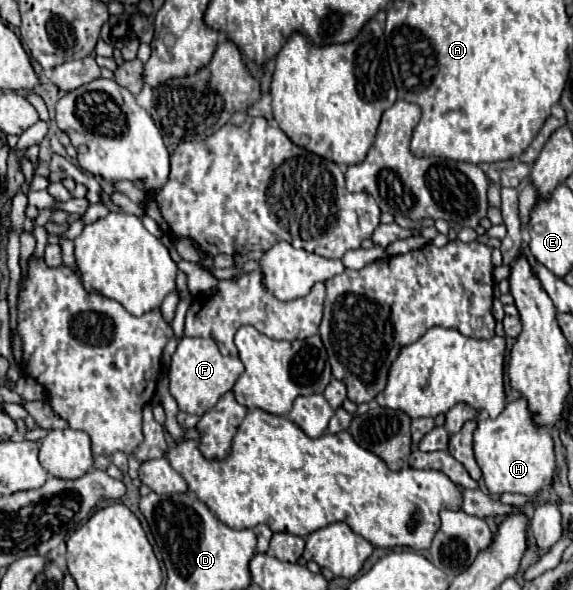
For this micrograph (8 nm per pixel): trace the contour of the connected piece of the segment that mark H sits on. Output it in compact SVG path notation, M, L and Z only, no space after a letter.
M524 398L508 402L496 418L490 418L484 410L478 412L474 430L474 456L492 494L510 492L534 496L542 490L542 486L550 484L556 474L552 436L546 428L534 424Z

